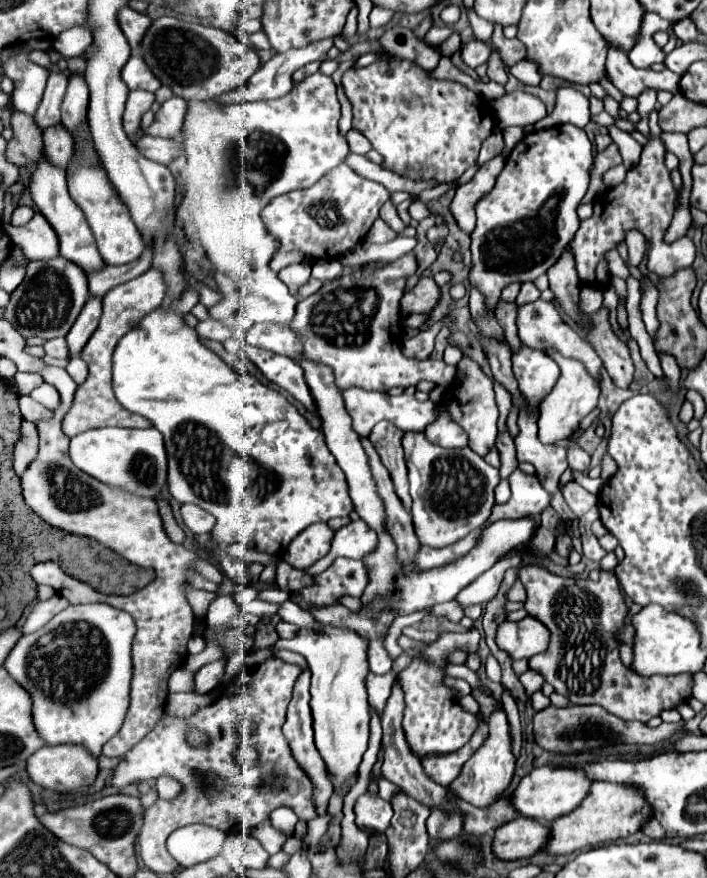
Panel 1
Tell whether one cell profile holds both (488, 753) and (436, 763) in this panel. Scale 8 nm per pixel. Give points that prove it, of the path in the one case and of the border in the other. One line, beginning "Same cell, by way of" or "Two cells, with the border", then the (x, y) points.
Two cells, with the border (446, 787), (457, 778), (463, 764), (471, 758), (474, 751), (477, 751), (478, 747), (485, 741), (488, 734), (488, 722)

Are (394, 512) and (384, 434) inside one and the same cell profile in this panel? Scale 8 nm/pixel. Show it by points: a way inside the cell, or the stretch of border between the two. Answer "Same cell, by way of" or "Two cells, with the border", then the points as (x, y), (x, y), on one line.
Two cells, with the border (367, 437), (374, 445), (383, 466), (389, 471), (394, 484), (395, 494), (401, 499), (406, 513), (411, 514)

